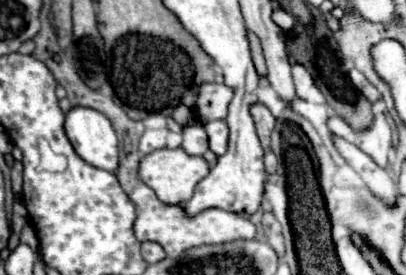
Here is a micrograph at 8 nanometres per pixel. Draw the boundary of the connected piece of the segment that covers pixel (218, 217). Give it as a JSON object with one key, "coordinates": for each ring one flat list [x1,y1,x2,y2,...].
{"coordinates":[[140,183,136,191,130,195,134,207,136,207,136,221,134,221,134,235,138,241,156,241,164,247,168,257,178,257,182,251,190,247,200,245,218,245,218,243,230,243,230,241,252,241,256,239,256,227,248,217,242,217,240,213,220,211,220,209,208,209,200,211,196,215,188,215,182,205,168,205,162,203,156,193]]}

